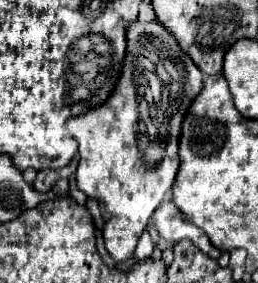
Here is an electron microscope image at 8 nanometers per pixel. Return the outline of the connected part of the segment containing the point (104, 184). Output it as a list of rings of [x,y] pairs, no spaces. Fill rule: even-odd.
[[[135,21],[135,25],[129,25],[129,33],[127,33],[127,57],[125,57],[125,69],[121,73],[121,81],[117,83],[117,93],[113,93],[113,97],[109,97],[109,101],[101,107],[101,109],[93,109],[81,117],[71,117],[67,121],[67,129],[69,133],[77,139],[79,143],[79,156],[73,157],[79,158],[79,167],[77,167],[77,173],[75,173],[75,183],[77,187],[91,199],[97,199],[99,203],[105,205],[107,213],[111,215],[105,225],[103,225],[103,241],[105,241],[105,249],[109,251],[109,255],[115,259],[115,261],[125,261],[125,259],[131,259],[133,253],[135,253],[135,247],[139,243],[139,237],[141,233],[145,231],[153,211],[161,205],[161,201],[169,195],[171,187],[173,187],[173,181],[175,181],[175,175],[177,175],[177,165],[179,165],[179,159],[177,159],[177,141],[179,141],[179,133],[181,133],[181,123],[183,123],[183,117],[189,109],[189,101],[193,101],[193,97],[197,97],[197,93],[201,91],[201,85],[203,85],[203,73],[197,69],[197,65],[193,65],[193,61],[189,61],[189,57],[181,51],[181,47],[177,45],[177,41],[165,31],[163,25],[157,25],[157,21],[153,23],[141,23],[141,21]]]

